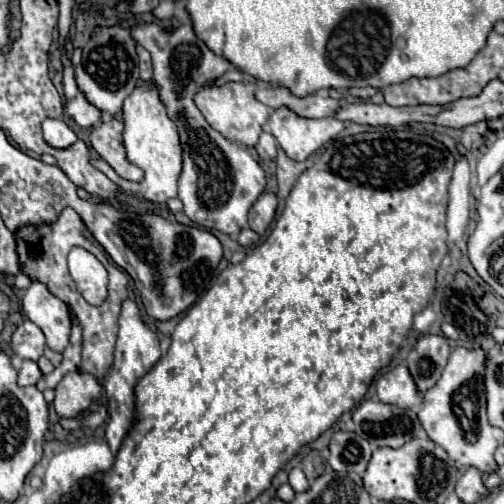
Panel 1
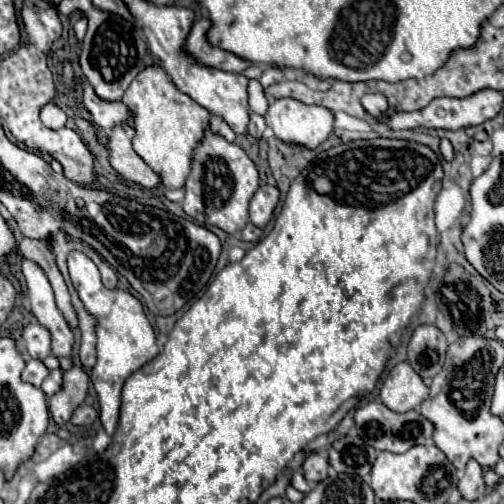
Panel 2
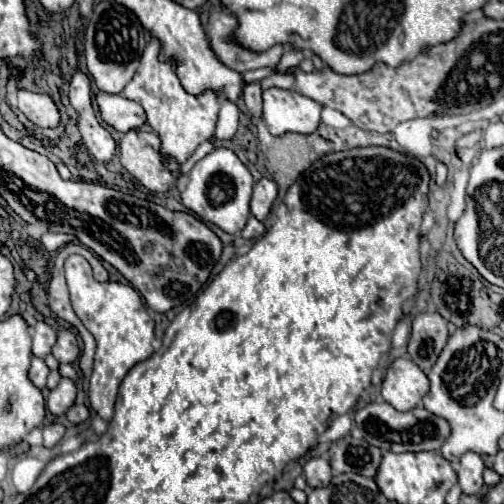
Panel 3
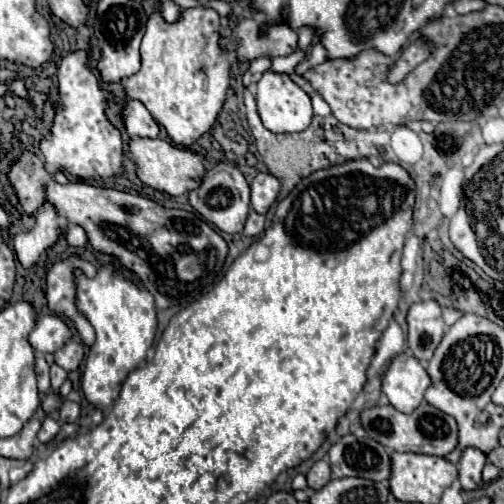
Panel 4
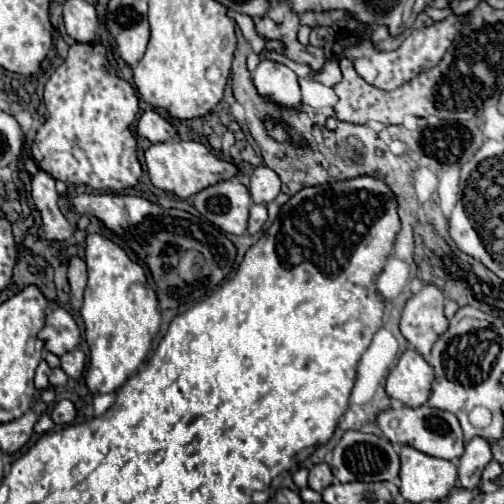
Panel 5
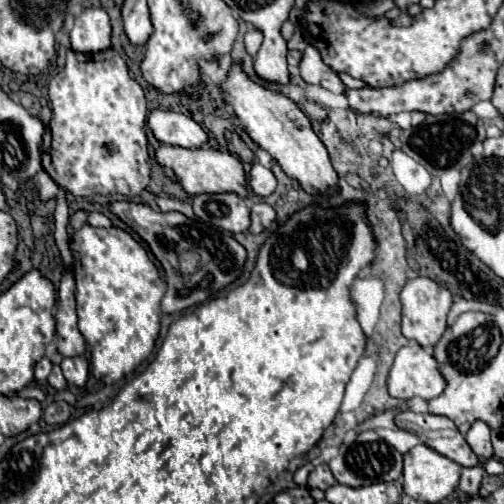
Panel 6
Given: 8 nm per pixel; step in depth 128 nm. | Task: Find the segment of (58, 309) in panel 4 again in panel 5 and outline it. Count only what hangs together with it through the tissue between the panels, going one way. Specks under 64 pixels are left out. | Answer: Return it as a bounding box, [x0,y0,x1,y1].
[68,256,88,314]

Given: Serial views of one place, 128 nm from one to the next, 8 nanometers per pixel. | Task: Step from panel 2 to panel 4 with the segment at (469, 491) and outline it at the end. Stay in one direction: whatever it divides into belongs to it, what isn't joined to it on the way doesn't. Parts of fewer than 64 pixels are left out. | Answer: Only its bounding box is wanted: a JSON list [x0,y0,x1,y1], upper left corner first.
[458,448,486,490]

